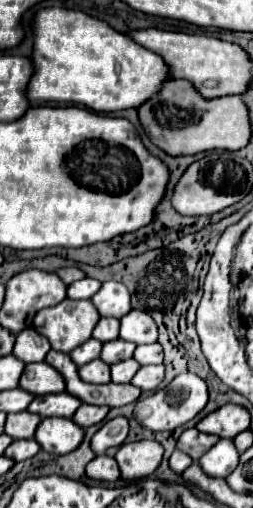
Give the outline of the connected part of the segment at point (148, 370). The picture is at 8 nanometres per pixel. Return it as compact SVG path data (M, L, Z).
M145 365L137 371L137 375L133 377L133 385L141 387L143 391L153 391L159 387L159 383L165 377L165 367L163 365Z

